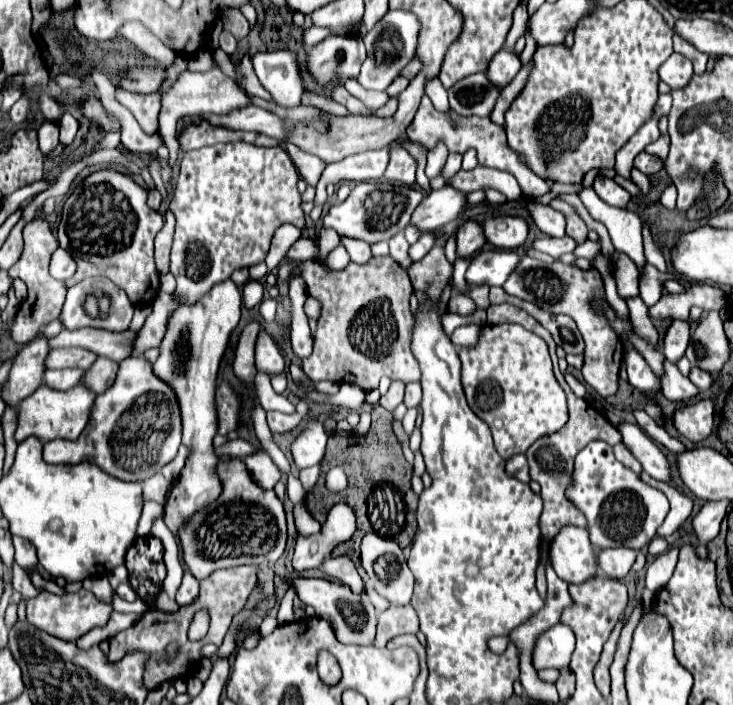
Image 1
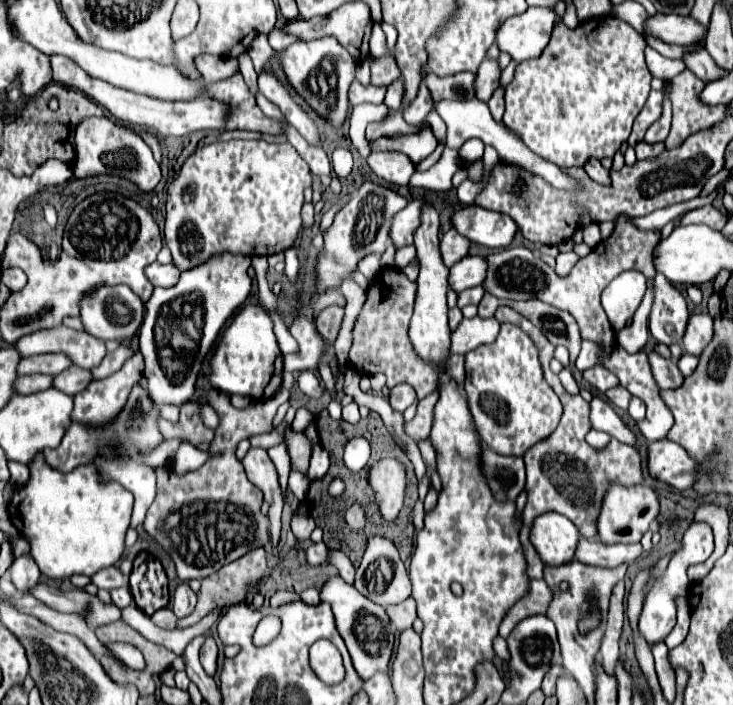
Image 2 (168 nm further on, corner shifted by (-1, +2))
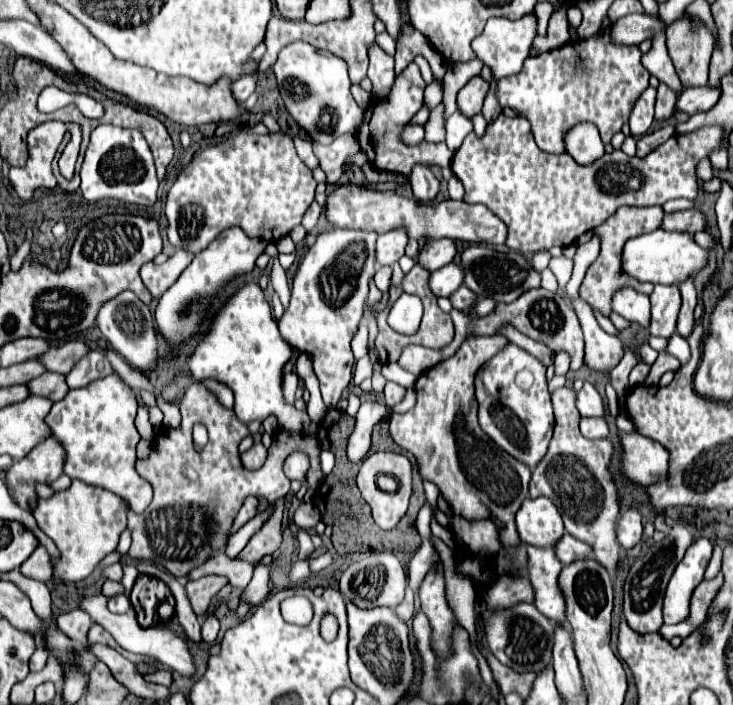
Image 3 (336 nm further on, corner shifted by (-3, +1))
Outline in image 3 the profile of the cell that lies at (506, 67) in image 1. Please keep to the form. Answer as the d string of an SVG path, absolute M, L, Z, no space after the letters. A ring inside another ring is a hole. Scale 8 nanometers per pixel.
M481 76L471 78L457 94L457 104L459 104L459 112L467 114L467 116L475 116L481 112L483 100L487 96L489 90L489 82L485 82Z

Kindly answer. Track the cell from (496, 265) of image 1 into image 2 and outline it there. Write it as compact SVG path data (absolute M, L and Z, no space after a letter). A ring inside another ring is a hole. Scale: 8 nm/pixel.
M463 257L449 269L449 289L461 293L463 289L477 287L485 279L485 259L483 257Z

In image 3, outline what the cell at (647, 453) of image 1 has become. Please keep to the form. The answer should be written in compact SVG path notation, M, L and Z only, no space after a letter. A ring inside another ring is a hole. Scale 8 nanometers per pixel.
M589 382L577 394L577 408L585 418L605 418L605 404L595 386Z

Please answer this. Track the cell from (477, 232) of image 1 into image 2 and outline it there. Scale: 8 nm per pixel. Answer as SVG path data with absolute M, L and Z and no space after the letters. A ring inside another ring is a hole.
M449 229L443 237L441 237L441 257L445 261L447 267L455 265L459 259L463 259L469 251L469 241L465 237L461 237L459 233L455 233L455 229Z

